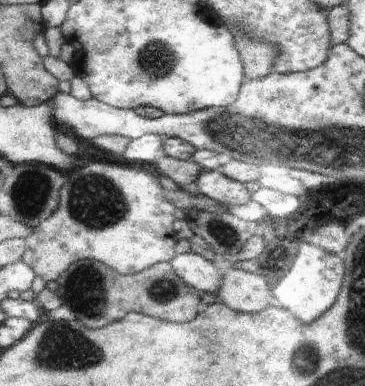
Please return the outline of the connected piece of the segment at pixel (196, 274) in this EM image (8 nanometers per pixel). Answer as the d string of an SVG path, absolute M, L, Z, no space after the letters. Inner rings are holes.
M188 251L188 253L176 255L176 257L170 261L170 265L172 265L174 273L176 273L186 285L189 285L191 288L194 287L194 289L200 289L202 295L205 293L213 293L218 297L216 291L220 287L220 273L218 273L218 269L214 267L211 259L206 259L192 251Z

